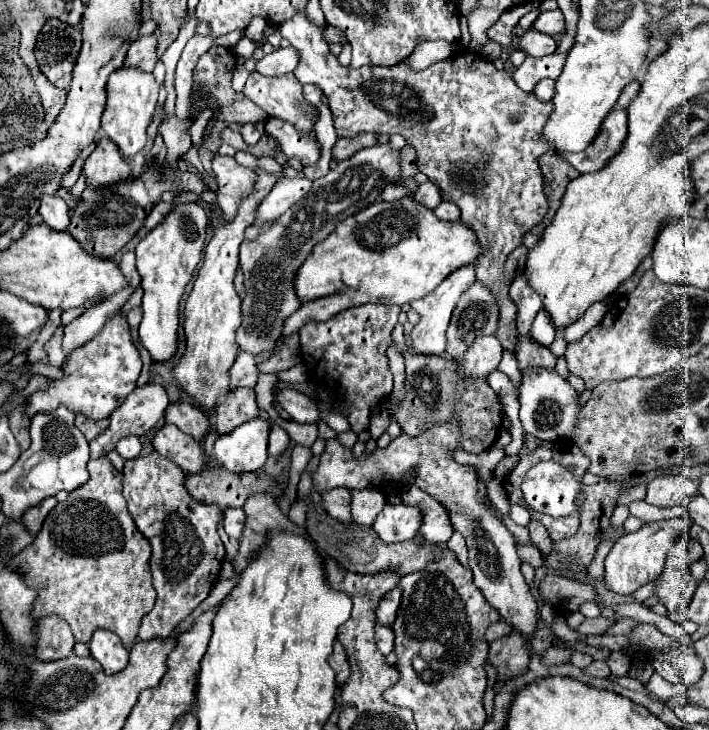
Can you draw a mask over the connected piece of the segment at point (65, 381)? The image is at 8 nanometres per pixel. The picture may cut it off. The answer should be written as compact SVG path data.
M117 313L113 319L107 321L103 331L89 341L87 345L75 349L69 357L69 361L63 365L63 379L53 381L53 385L47 391L37 391L27 401L27 415L33 417L37 413L45 413L51 409L57 409L61 403L67 405L73 413L85 413L87 417L103 419L117 409L125 397L135 389L139 373L141 373L141 357L137 347L131 341L127 319Z

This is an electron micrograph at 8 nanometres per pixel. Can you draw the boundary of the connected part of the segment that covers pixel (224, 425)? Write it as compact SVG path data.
M231 389L225 397L225 401L217 407L217 431L229 433L241 423L255 419L259 415L257 403L255 403L255 391L253 389Z

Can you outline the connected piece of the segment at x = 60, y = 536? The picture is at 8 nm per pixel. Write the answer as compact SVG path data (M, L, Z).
M107 457L91 459L87 469L91 475L89 481L69 493L67 507L55 507L47 515L37 539L13 557L13 567L25 573L27 583L39 593L37 603L33 605L35 619L59 615L71 625L75 641L81 643L89 643L95 629L109 629L121 637L125 647L131 647L137 637L139 621L155 605L155 589L151 585L149 571L151 545L145 537L141 537L127 511L127 501L121 493L123 473L119 473Z

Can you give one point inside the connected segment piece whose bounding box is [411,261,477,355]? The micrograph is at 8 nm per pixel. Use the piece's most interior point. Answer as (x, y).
(428, 337)

